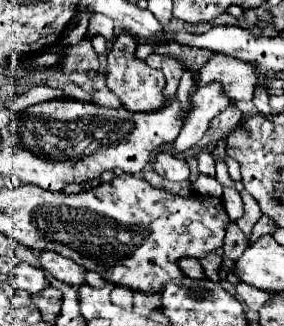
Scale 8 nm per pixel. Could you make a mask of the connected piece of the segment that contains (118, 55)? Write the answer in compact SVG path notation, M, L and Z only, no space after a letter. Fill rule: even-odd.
M121 41L121 43L113 43L107 59L109 59L109 67L107 67L107 87L121 99L123 107L129 111L155 111L161 109L165 105L165 97L161 95L163 87L165 87L165 77L161 69L151 69L147 63L135 59L135 47L137 41Z

